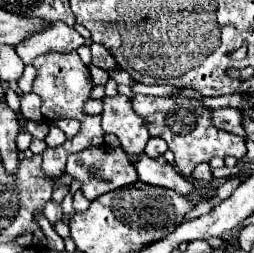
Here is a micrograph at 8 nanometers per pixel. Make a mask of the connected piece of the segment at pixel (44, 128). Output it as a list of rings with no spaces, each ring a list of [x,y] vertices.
[[[18,113],[18,121],[20,121],[20,125],[22,125],[28,133],[32,133],[34,139],[44,140],[49,132],[49,126],[45,121],[30,121],[30,119],[26,119],[22,113]]]

